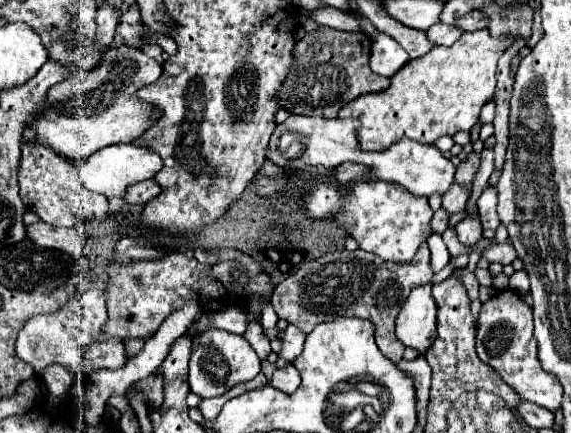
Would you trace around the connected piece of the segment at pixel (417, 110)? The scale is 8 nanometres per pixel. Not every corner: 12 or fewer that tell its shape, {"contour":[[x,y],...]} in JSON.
{"contour":[[487,28],[411,60],[339,118],[363,150],[471,130],[513,36]]}

